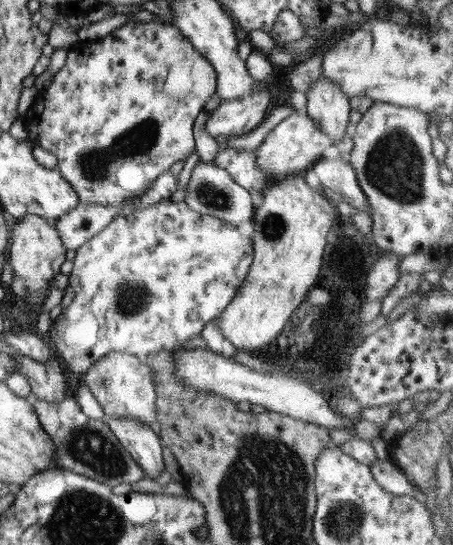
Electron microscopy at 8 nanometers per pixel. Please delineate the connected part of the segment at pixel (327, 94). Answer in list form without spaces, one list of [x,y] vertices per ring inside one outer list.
[[[324,74],[310,83],[306,114],[325,135],[335,139],[335,144],[344,138],[352,107],[351,99],[342,88]]]

